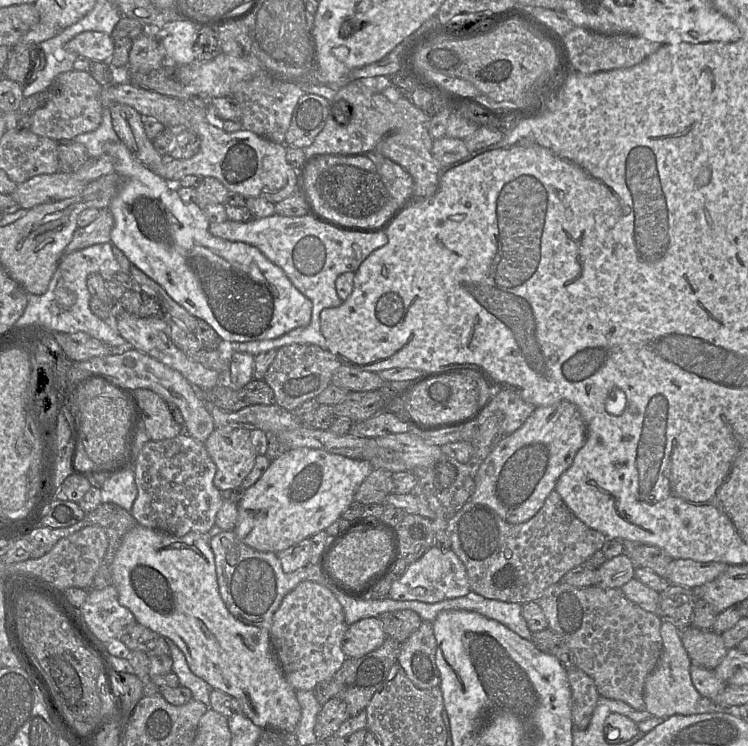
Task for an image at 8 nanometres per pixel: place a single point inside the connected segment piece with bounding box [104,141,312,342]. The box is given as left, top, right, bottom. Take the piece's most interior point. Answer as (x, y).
(241, 294)

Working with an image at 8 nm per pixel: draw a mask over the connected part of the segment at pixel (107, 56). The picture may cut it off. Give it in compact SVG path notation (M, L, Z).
M86 31L70 40L66 50L91 61L109 62L114 53L114 40L112 35L103 32Z

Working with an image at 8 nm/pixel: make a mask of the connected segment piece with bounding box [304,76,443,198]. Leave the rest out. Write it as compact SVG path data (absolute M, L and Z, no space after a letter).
M374 76L351 81L337 90L330 101L329 114L322 131L313 143L304 149L305 157L316 155L358 155L377 151L400 165L413 178L413 197L425 198L438 187L442 166L432 156L433 139L430 136L431 117L407 99L389 76Z

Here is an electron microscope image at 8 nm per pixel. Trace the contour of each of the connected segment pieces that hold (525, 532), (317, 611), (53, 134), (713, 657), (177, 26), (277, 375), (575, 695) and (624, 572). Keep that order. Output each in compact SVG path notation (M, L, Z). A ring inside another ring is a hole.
M555 489L548 495L541 509L528 521L510 524L492 509L472 503L470 500L443 527L450 540L451 549L465 566L470 589L484 598L521 605L537 602L549 586L556 584L571 569L585 563L601 550L608 538L587 526L567 507Z
M303 581L283 598L273 615L269 637L285 679L295 691L313 691L318 683L334 677L347 658L342 650L342 642L347 628L343 607L329 586Z
M72 70L62 73L56 79L48 101L34 112L30 131L58 142L73 140L80 134L96 130L104 111L101 91L102 86L88 72Z
M688 626L681 631L681 639L691 663L713 670L726 656L728 649L721 634L712 629L702 630Z
M177 18L164 25L157 34L164 51L162 67L176 67L195 61L194 45L198 32L193 24Z
M290 344L277 350L264 381L273 390L276 404L293 412L305 401L316 398L331 385L332 376L341 365L341 361L327 349L313 344Z
M578 668L568 671L568 681L572 694L572 721L584 730L591 721L600 694L593 679Z
M622 553L606 560L596 570L595 585L603 589L621 588L634 578L635 567L630 558Z

